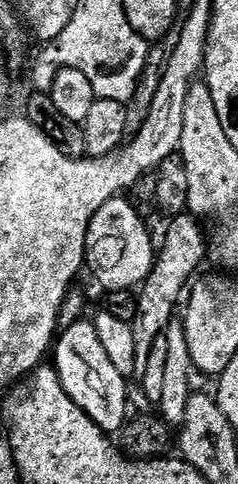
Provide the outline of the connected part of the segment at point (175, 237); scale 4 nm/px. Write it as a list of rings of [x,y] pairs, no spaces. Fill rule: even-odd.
[[[188,213],[178,215],[170,218],[168,223],[165,244],[162,247],[160,244],[151,273],[139,288],[141,296],[136,296],[135,299],[137,319],[131,326],[135,333],[137,365],[141,369],[149,364],[149,354],[155,350],[156,343],[153,342],[160,337],[161,330],[172,321],[173,310],[181,299],[181,290],[185,291],[190,286],[191,280],[198,274],[196,271],[200,269],[201,262],[204,264],[207,259],[207,235],[206,232],[201,232],[202,224],[194,216]]]

